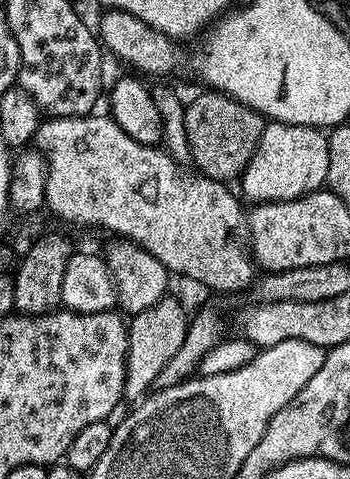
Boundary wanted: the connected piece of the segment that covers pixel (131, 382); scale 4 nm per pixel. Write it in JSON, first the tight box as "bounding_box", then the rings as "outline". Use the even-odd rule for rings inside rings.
{"bounding_box":[123,295,189,403],"outline":[[[173,295],[163,296],[159,302],[130,318],[127,326],[127,370],[123,384],[123,396],[127,401],[138,403],[148,396],[165,363],[169,363],[169,359],[177,355],[181,343],[185,343],[188,324],[189,313],[179,306]]]}

